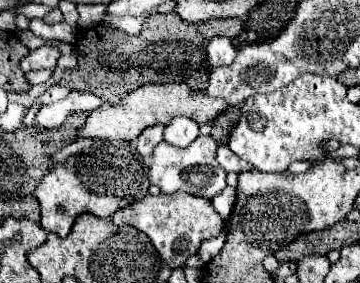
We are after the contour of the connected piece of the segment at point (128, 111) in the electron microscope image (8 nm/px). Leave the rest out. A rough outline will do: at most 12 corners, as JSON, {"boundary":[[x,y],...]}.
{"boundary":[[146,84],[94,110],[80,136],[136,140],[176,116],[212,122],[222,98]]}

